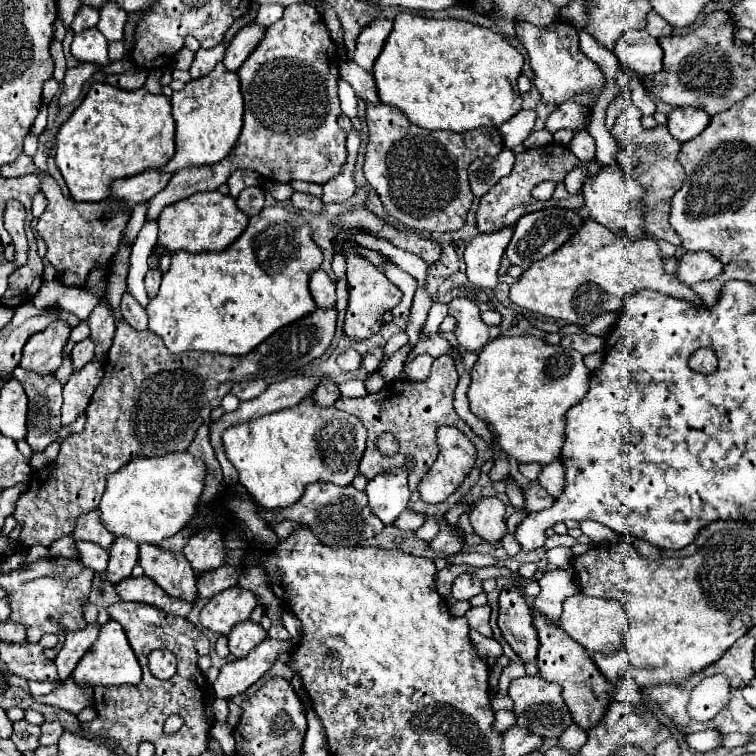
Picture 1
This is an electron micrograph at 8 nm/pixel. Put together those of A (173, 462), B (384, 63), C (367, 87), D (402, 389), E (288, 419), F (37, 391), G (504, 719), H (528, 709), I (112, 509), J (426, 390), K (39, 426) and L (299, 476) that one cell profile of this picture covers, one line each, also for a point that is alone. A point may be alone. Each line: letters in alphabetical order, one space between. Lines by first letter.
A I
B
C
D J
E L
F K
G
H

